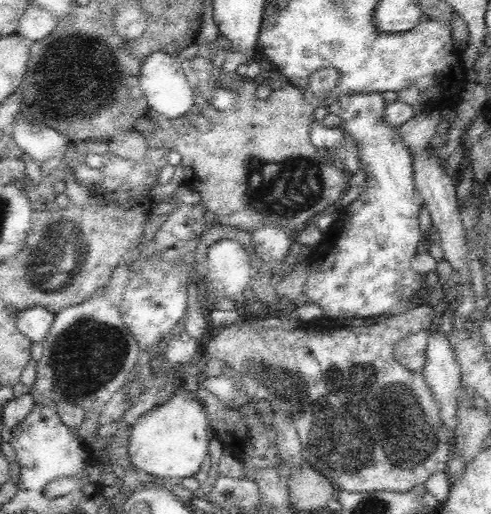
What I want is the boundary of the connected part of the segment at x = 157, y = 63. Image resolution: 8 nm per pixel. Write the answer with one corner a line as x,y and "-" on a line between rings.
157,51
148,56
140,68
138,81
147,100
147,105
162,118
173,118
175,120
183,117
194,105
194,90
190,87
182,69
185,59
187,58
181,59
181,55
178,54
170,55

